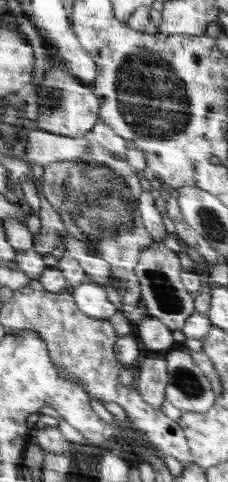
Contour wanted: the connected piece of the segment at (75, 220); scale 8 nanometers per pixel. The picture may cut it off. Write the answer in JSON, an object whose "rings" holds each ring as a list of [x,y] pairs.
{"rings":[[[90,146],[88,152],[76,160],[48,163],[43,168],[44,197],[60,216],[66,233],[80,238],[89,251],[98,254],[108,264],[122,298],[124,318],[136,326],[150,314],[141,297],[134,267],[141,253],[160,241],[148,234],[138,211],[142,188],[140,178],[134,174],[134,166],[124,158],[113,156],[103,146]]]}

